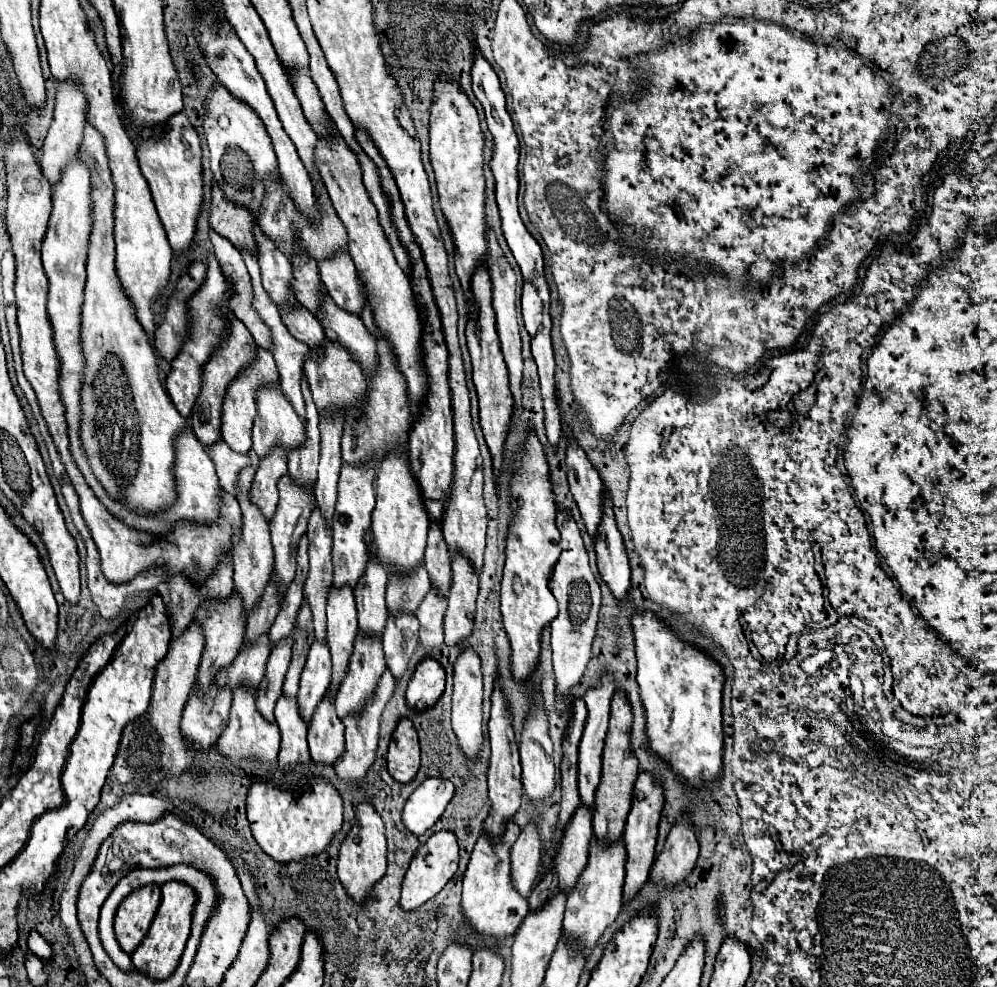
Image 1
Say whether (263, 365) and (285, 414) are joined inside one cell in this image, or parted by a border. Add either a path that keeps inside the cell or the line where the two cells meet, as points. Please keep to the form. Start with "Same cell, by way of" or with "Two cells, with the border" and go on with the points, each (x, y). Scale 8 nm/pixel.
Two cells, with the border (252, 448), (252, 428), (257, 416), (255, 393), (263, 385), (273, 384), (280, 380)

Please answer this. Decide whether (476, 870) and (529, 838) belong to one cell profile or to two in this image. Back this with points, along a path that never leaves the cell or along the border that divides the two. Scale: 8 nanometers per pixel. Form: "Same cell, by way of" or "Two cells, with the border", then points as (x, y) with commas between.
Two cells, with the border (521, 829), (520, 835), (511, 849), (511, 875), (513, 885), (517, 888), (517, 891), (524, 894), (527, 898)

